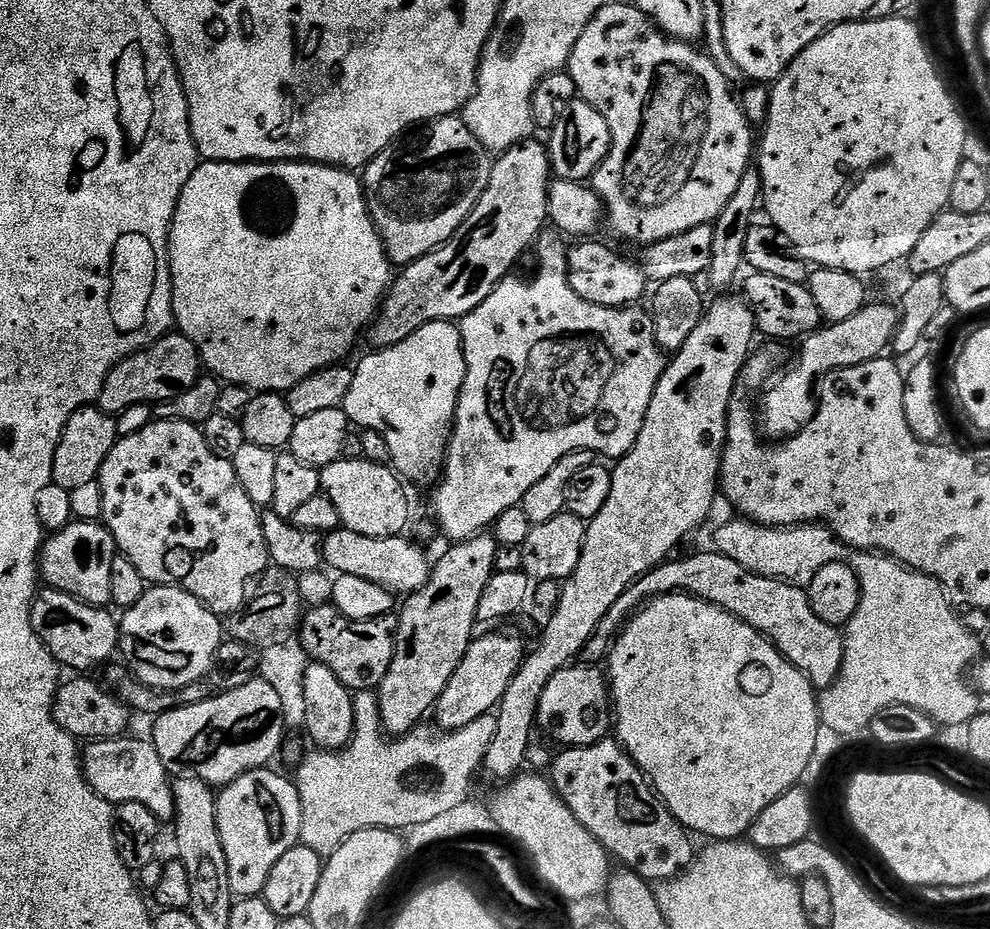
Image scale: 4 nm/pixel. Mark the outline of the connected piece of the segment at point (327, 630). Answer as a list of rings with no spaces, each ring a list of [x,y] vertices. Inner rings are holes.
[[[316,606],[303,617],[298,639],[303,644],[309,661],[326,666],[338,674],[340,681],[353,693],[371,692],[379,689],[392,666],[396,653],[397,621],[348,620],[337,608]]]

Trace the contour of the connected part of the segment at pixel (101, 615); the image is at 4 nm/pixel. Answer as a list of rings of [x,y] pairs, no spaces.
[[[44,590],[32,604],[32,625],[61,669],[73,668],[76,671],[73,673],[88,674],[91,668],[117,655],[120,647],[120,625],[117,617],[112,617],[108,611],[107,607],[85,604],[64,592]]]

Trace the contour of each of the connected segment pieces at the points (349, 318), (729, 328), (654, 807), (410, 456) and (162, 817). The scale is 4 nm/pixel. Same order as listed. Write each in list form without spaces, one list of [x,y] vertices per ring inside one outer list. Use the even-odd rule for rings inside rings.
[[[204,160],[197,163],[194,174],[190,174],[190,182],[186,182],[186,186],[182,186],[182,194],[178,198],[178,206],[174,210],[172,229],[168,231],[168,265],[170,266],[170,274],[172,275],[172,319],[180,335],[190,338],[190,342],[194,342],[194,346],[200,352],[203,367],[211,375],[229,384],[241,384],[243,388],[247,388],[256,394],[261,392],[287,394],[293,386],[298,382],[302,382],[302,378],[306,378],[323,368],[329,368],[331,364],[341,363],[345,359],[343,356],[355,346],[356,339],[359,336],[361,339],[362,333],[376,319],[376,314],[380,310],[381,303],[388,289],[392,287],[394,279],[394,265],[388,258],[388,251],[384,248],[380,231],[377,230],[376,223],[372,221],[372,216],[368,213],[368,200],[364,197],[364,185],[361,177],[355,171],[347,168],[334,168],[330,164],[313,164],[298,160],[241,162],[238,164],[234,162],[222,162],[221,160]]]
[[[717,295],[717,300],[705,307],[702,322],[698,322],[694,334],[686,338],[686,346],[682,346],[682,350],[671,357],[670,363],[660,375],[634,446],[625,456],[619,457],[612,468],[610,498],[606,498],[606,506],[598,510],[596,517],[587,521],[578,570],[574,570],[574,574],[563,581],[560,601],[540,636],[536,653],[533,656],[532,653],[525,655],[518,674],[500,700],[495,713],[494,742],[490,742],[490,750],[482,765],[483,771],[488,771],[499,782],[516,779],[521,775],[523,768],[520,767],[525,767],[528,750],[533,743],[532,728],[534,732],[537,727],[536,711],[540,705],[542,690],[546,690],[546,682],[550,682],[550,678],[554,678],[558,670],[569,667],[575,661],[572,659],[587,649],[592,635],[602,618],[606,618],[610,606],[614,606],[614,602],[618,602],[618,598],[622,598],[622,594],[626,594],[626,590],[637,580],[665,563],[675,553],[672,551],[691,532],[698,531],[703,526],[704,519],[711,514],[716,496],[718,500],[720,457],[724,451],[724,441],[728,439],[728,407],[744,363],[753,351],[752,339],[757,339],[758,336],[754,310],[743,295],[732,295]]]
[[[615,739],[599,740],[594,746],[585,748],[564,748],[561,756],[551,761],[550,783],[556,793],[563,798],[566,806],[594,834],[594,838],[617,861],[621,860],[625,869],[637,872],[643,880],[649,882],[663,882],[675,880],[681,872],[688,871],[692,866],[694,851],[692,852],[693,837],[676,821],[674,814],[656,795],[648,782],[648,777],[640,771],[640,767],[628,756],[624,745]]]
[[[432,320],[414,330],[410,338],[402,338],[402,342],[394,346],[369,353],[361,358],[360,365],[355,365],[350,394],[346,394],[342,405],[344,413],[355,427],[357,424],[357,429],[374,430],[386,438],[386,446],[390,446],[391,467],[401,481],[417,484],[420,488],[435,485],[444,470],[448,441],[452,439],[452,426],[456,422],[456,403],[466,378],[464,343],[459,327],[450,320]]]
[[[133,738],[93,741],[83,749],[81,764],[88,785],[109,804],[119,806],[126,802],[138,802],[162,822],[175,817],[176,801],[172,796],[170,774],[151,741]]]

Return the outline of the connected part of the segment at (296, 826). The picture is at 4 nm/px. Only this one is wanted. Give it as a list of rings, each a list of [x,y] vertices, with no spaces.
[[[271,767],[239,776],[216,797],[216,825],[228,863],[230,890],[236,898],[256,898],[263,893],[270,870],[295,844],[300,843],[302,802],[300,789]]]

